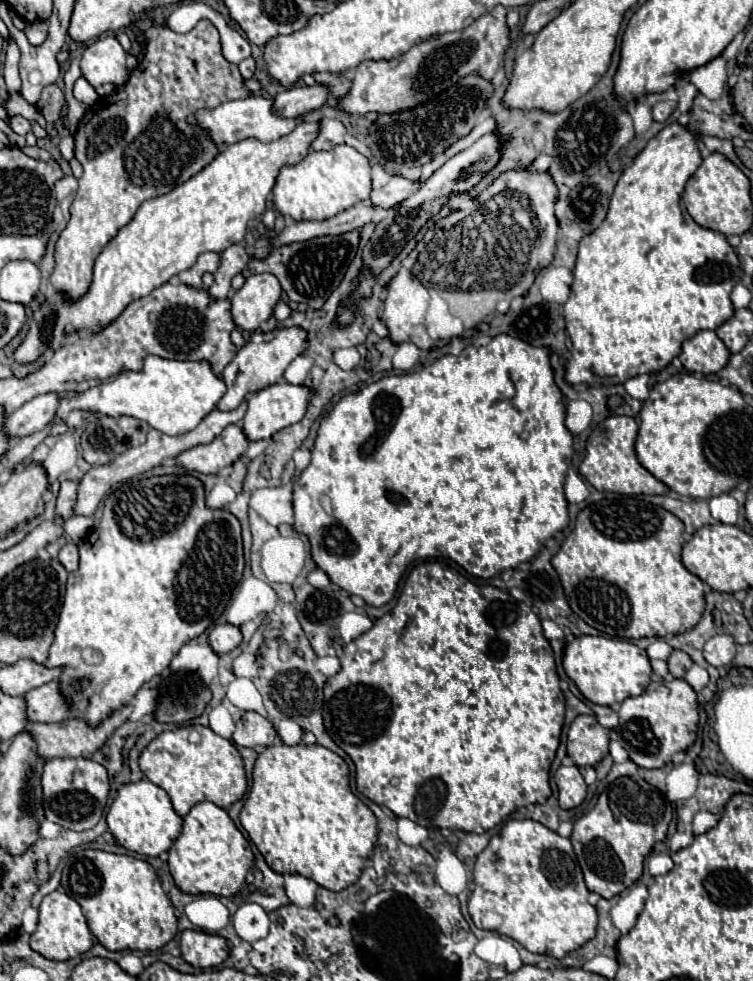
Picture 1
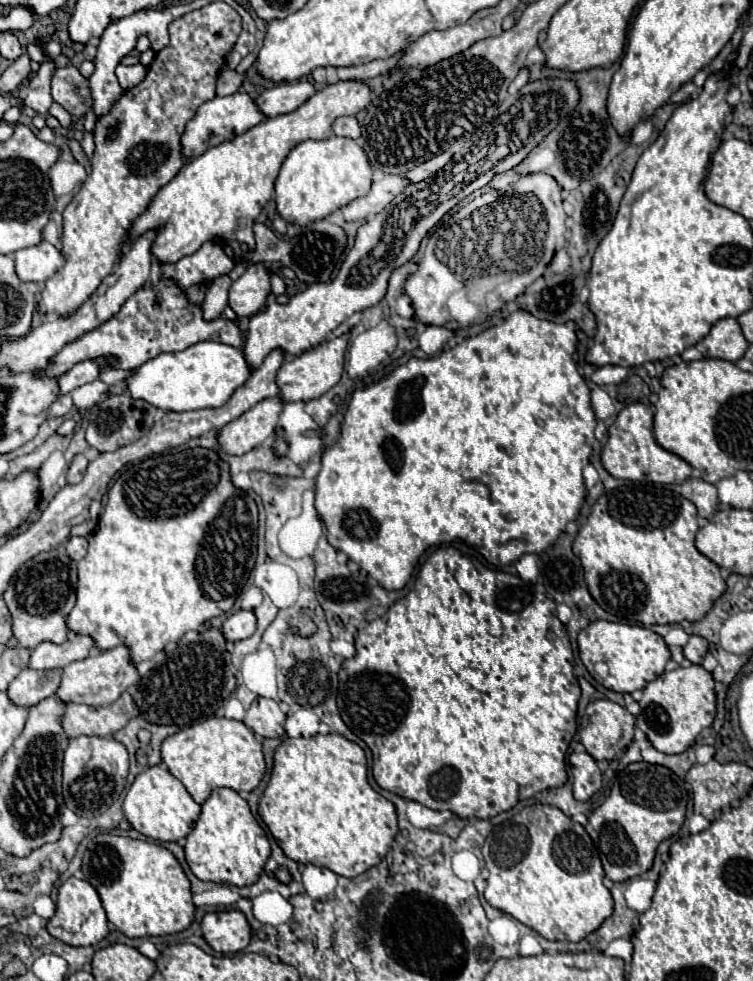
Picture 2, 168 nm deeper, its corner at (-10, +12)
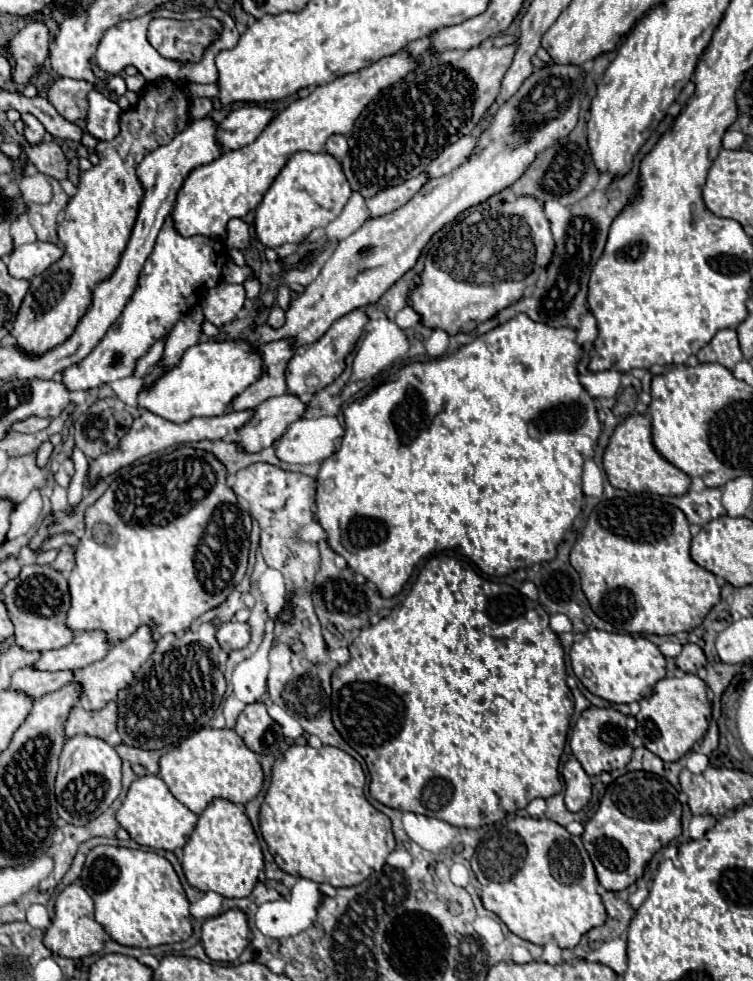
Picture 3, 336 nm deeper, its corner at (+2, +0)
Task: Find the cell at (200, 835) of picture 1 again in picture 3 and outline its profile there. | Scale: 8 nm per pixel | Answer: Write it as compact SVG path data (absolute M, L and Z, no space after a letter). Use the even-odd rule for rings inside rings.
M216 798L198 816L198 824L184 846L182 868L190 886L208 892L214 890L224 898L250 896L258 874L264 868L264 856L258 836L246 816L246 812L230 800Z

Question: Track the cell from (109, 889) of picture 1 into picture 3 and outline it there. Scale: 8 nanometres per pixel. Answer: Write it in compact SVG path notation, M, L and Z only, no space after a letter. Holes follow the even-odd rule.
M96 846L84 862L80 882L96 902L96 922L124 946L152 948L188 940L192 934L190 902L180 878L172 864L156 852Z

